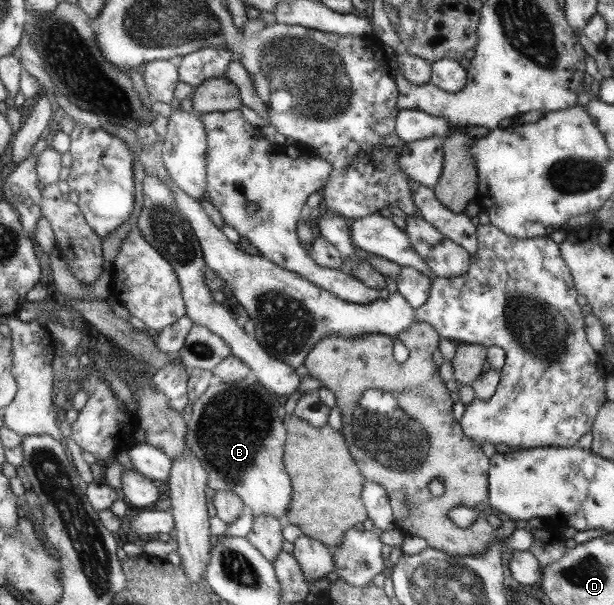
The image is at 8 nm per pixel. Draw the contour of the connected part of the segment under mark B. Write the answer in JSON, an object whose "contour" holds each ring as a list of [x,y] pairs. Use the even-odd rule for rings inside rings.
{"contour":[[[253,378],[209,386],[204,395],[194,402],[192,418],[187,423],[186,442],[206,467],[209,487],[213,493],[236,493],[245,506],[253,511],[254,519],[261,515],[272,515],[284,521],[293,498],[292,479],[286,472],[284,461],[288,430],[276,415],[276,403],[272,403],[270,392],[265,385]]]}

